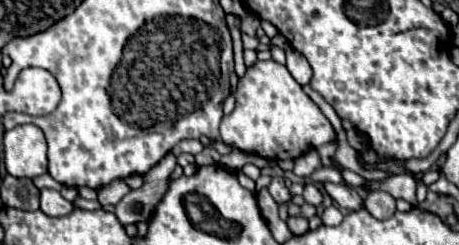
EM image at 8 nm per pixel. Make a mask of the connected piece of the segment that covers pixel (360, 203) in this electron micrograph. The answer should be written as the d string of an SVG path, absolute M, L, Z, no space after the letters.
M324 182L324 190L330 194L330 198L346 210L360 210L364 208L364 200L360 198L360 194L354 188L348 188L346 184L332 184L332 182Z

